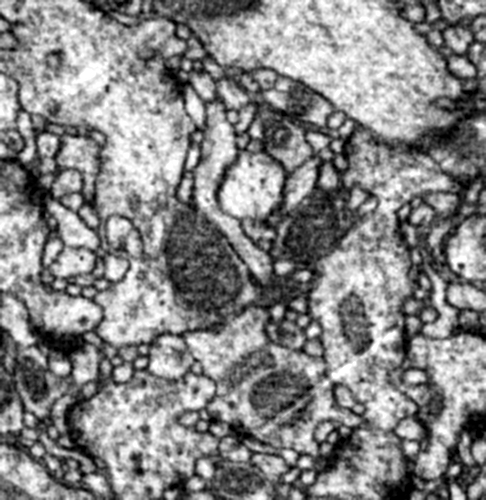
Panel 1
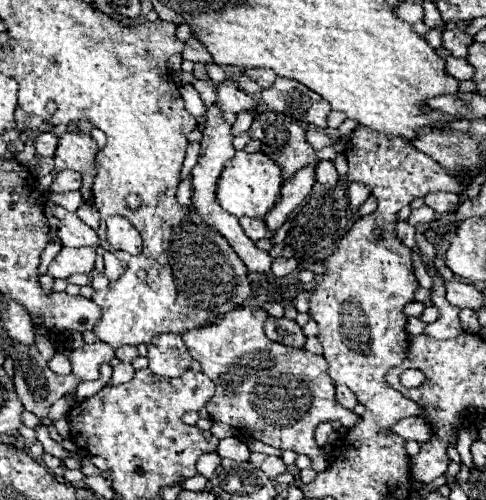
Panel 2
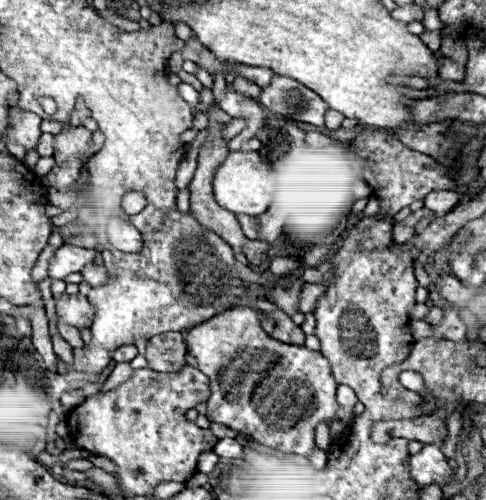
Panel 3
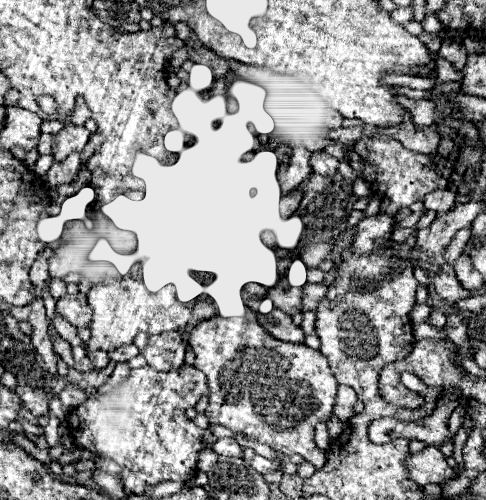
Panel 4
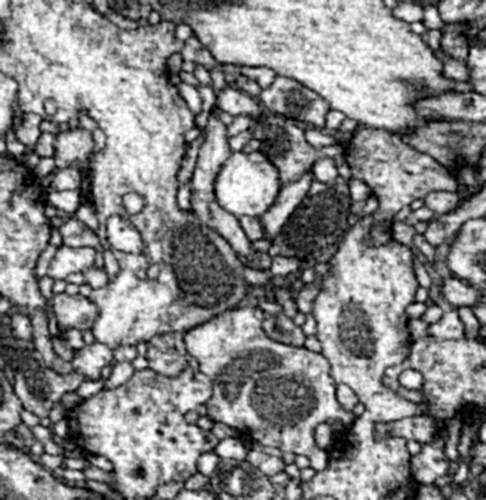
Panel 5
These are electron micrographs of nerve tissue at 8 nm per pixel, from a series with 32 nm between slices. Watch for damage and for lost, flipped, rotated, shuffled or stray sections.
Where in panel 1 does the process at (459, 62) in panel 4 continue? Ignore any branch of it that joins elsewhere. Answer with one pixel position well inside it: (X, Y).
(459, 38)

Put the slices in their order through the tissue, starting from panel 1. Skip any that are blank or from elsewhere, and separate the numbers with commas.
1, 2, 5, 3, 4

